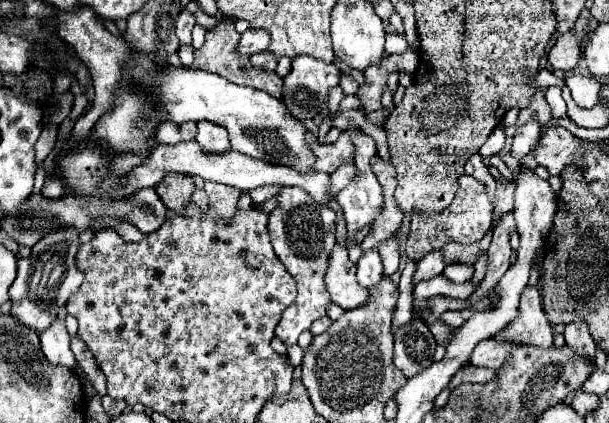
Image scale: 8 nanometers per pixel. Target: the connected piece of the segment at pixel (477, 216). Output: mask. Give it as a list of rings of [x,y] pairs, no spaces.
[[[463,174],[459,178],[459,192],[455,194],[453,204],[437,214],[437,216],[411,216],[411,232],[407,238],[407,258],[409,260],[421,260],[425,254],[439,250],[447,242],[459,242],[459,244],[475,244],[485,236],[485,232],[493,224],[493,206],[485,192],[485,184],[475,180],[473,176]]]

